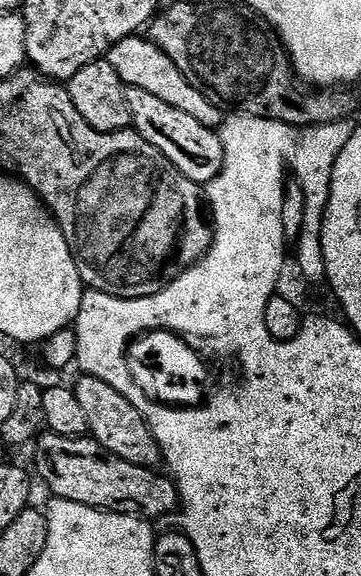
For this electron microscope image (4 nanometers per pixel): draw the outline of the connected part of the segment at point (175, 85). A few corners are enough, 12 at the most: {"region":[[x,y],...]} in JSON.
{"region":[[148,36],[115,43],[107,59],[126,87],[148,91],[220,130],[211,103]]}

